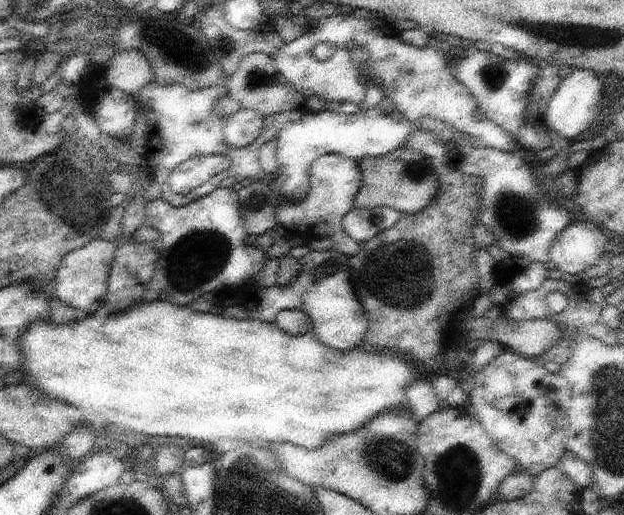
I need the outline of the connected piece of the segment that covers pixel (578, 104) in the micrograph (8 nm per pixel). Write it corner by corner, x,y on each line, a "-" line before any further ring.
579,68
566,71
563,81
559,83
555,95
549,102
547,113
545,113
545,127
555,131
561,137
575,141
575,137
589,129
593,119
599,115
602,97
603,85
596,73

